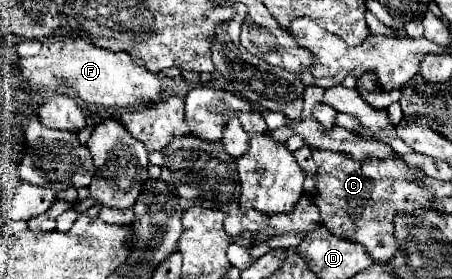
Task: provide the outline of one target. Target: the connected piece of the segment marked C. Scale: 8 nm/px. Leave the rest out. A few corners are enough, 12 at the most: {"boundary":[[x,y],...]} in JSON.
{"boundary":[[313,150],[323,226],[375,262],[399,212],[433,208],[401,158]]}

